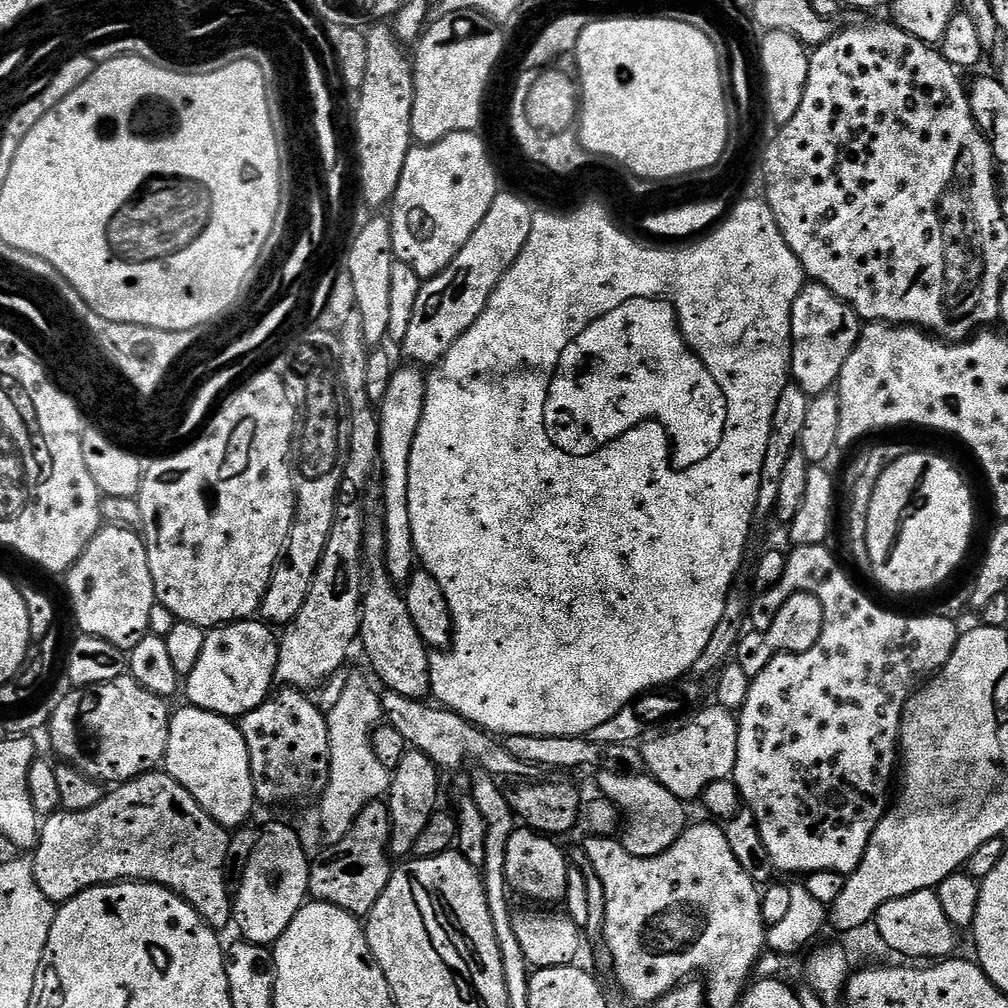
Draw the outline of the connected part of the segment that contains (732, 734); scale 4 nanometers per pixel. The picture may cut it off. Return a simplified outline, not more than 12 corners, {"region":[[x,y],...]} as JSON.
{"region":[[701,707],[645,743],[647,775],[685,802],[736,771],[737,717]]}

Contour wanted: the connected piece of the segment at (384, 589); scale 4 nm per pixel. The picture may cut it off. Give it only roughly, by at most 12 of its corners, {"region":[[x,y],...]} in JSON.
{"region":[[371,569],[358,644],[387,691],[431,693],[430,649],[403,591]]}

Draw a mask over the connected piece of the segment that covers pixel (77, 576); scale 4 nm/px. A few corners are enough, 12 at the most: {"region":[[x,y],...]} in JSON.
{"region":[[101,527],[66,573],[79,631],[131,653],[156,605],[144,537]]}

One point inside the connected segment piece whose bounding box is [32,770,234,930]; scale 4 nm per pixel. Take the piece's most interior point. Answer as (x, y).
(150, 830)

